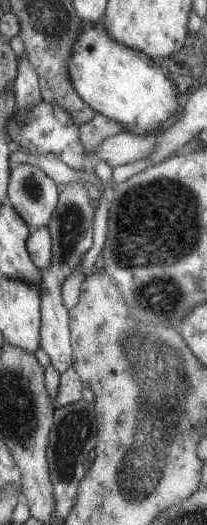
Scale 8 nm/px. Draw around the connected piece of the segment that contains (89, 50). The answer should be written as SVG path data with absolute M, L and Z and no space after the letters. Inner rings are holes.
M101 22L85 24L68 60L69 78L82 100L96 114L119 122L124 131L135 135L154 134L154 129L160 130L160 126L176 113L176 86L172 86L162 69L142 51L116 42Z

